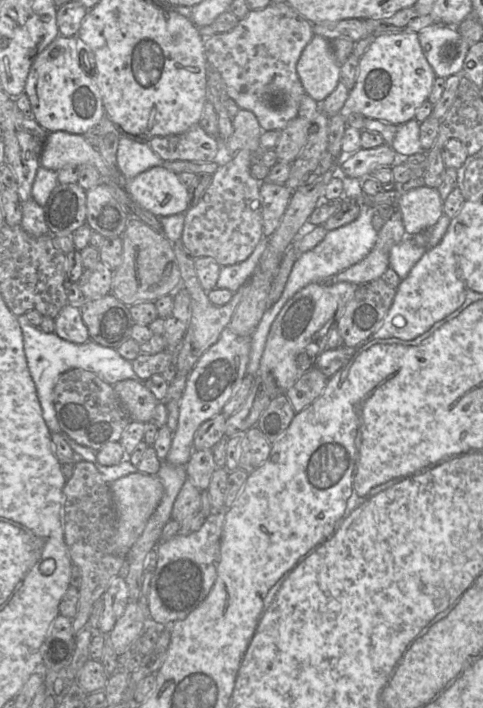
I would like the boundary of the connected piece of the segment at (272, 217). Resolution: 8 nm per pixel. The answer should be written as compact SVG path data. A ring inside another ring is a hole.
M261 182L263 237L269 237L279 226L292 192L285 185Z

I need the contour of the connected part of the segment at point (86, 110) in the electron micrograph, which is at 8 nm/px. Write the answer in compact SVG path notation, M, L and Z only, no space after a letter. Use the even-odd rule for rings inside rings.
M58 35L31 65L25 84L34 119L48 133L66 131L83 135L105 116L102 98L94 75L79 64L77 37Z

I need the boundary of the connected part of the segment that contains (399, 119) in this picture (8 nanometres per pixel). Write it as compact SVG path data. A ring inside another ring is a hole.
M407 32L407 33L391 33L391 34L381 34L381 35L374 35L375 39L369 46L369 48L366 50L366 52L363 54L363 56L360 58L359 62L359 72L357 75L357 79L355 82L354 87L350 90L349 96L344 104L344 106L341 109L341 115L344 118L346 122L346 127L347 127L347 119L348 116L351 113L360 113L366 118L372 118L372 119L377 119L380 121L388 121L394 125L403 125L406 122L414 119L415 114L418 110L418 108L426 101L428 100L428 97L432 91L433 83L436 79L435 72L433 68L430 66L428 61L426 60L420 42L419 42L419 37L418 33L416 32Z

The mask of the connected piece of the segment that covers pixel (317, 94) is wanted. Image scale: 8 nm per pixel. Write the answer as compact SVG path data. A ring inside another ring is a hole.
M314 35L303 49L296 70L306 94L319 104L334 91L341 79L341 65L336 60L330 40L318 35Z

